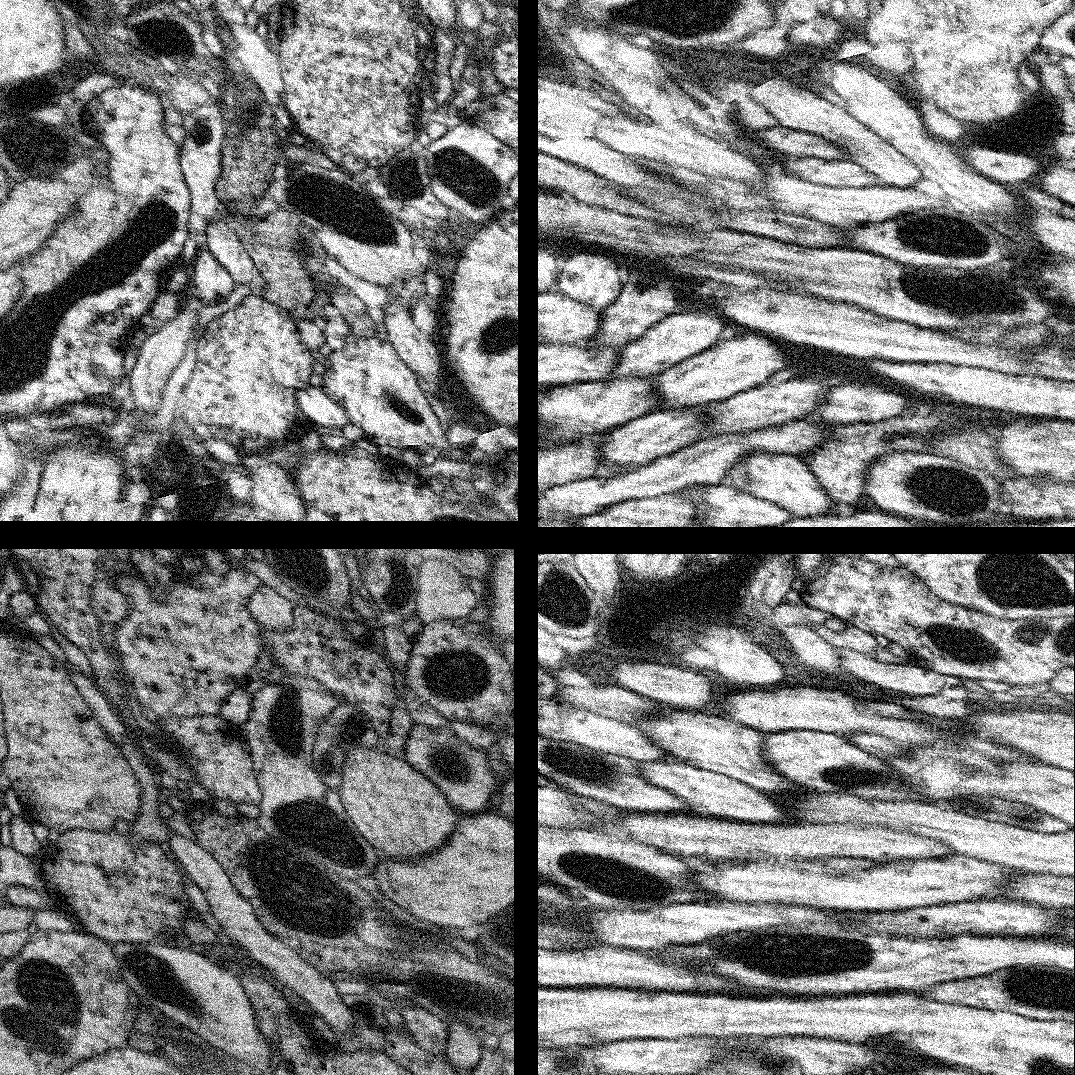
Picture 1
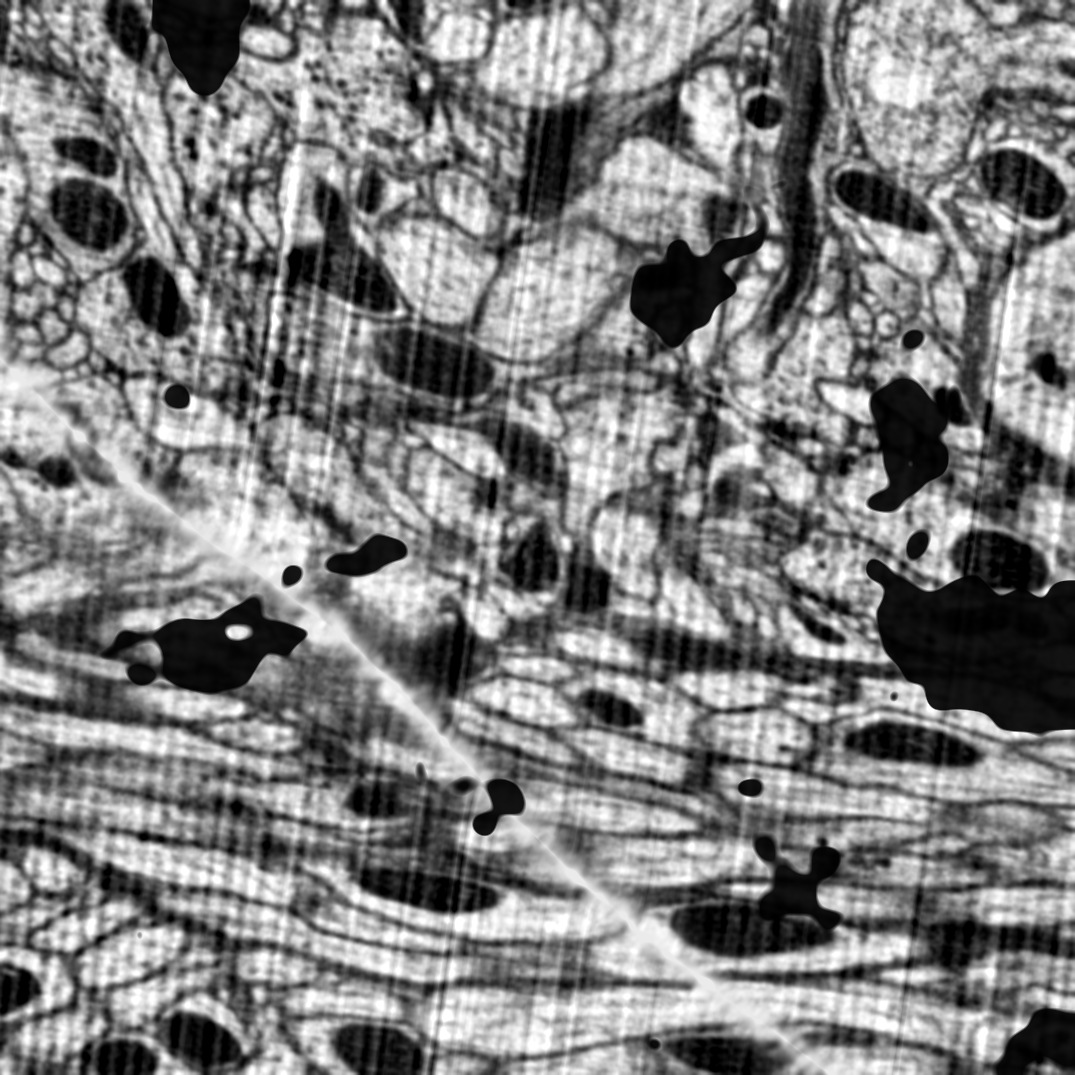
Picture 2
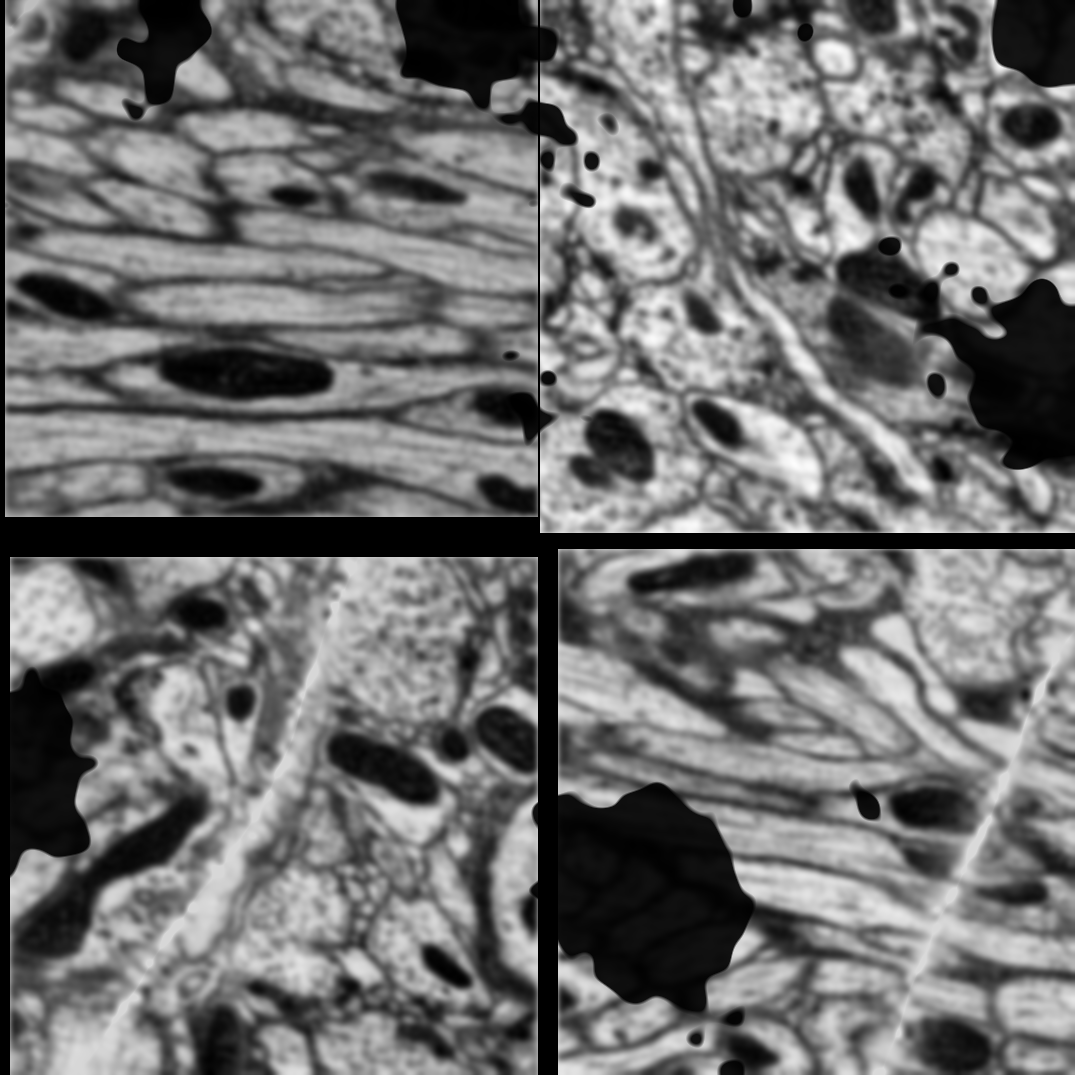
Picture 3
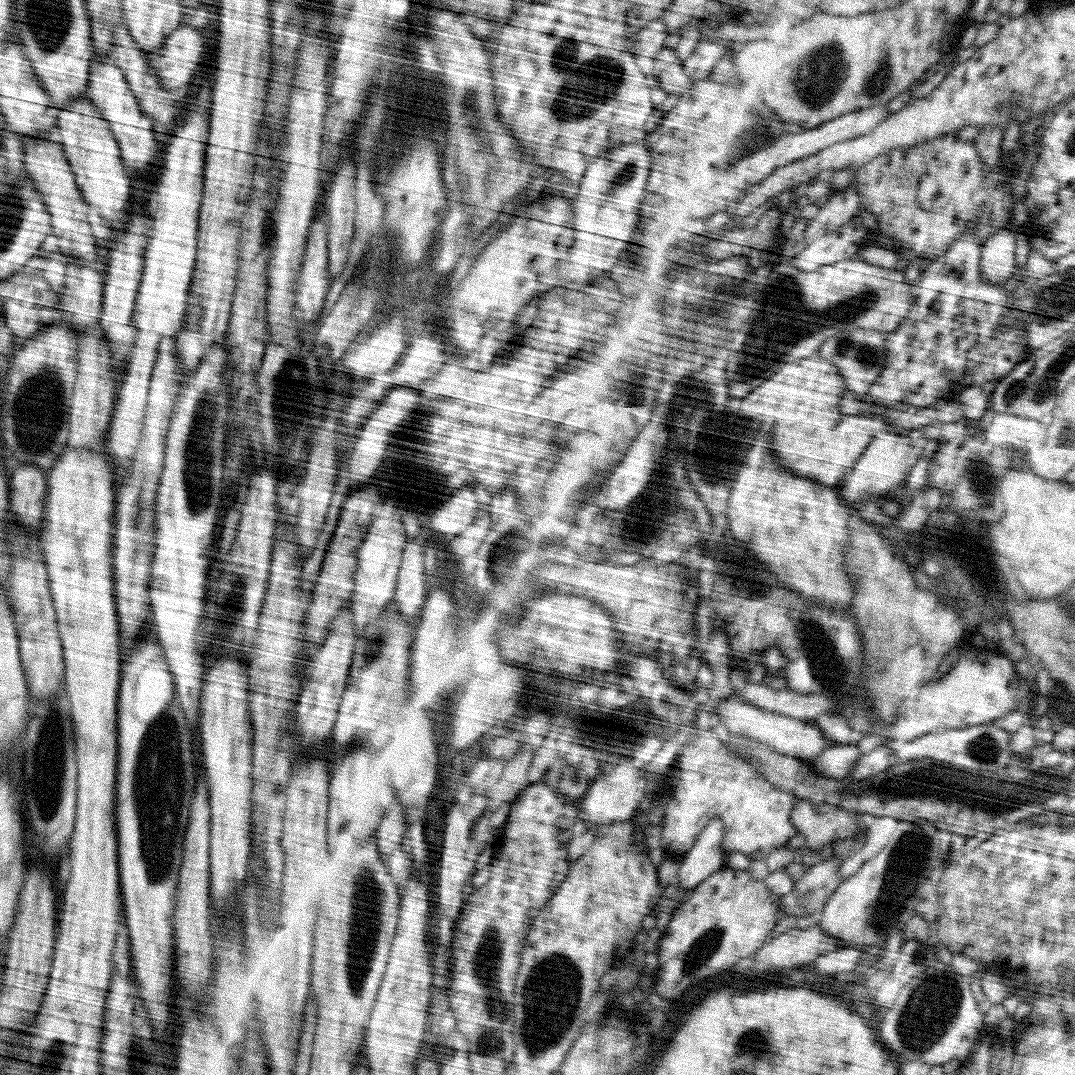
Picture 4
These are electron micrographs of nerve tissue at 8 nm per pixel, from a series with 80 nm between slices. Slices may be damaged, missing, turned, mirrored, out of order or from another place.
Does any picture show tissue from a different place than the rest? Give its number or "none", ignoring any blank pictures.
none

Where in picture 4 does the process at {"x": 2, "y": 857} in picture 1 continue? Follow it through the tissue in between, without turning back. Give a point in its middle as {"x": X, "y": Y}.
{"x": 698, "y": 66}

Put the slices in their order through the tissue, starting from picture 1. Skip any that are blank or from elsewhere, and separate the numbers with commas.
1, 3, 4, 2

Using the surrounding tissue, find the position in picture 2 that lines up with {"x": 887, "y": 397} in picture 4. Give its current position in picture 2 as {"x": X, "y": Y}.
{"x": 415, "y": 160}

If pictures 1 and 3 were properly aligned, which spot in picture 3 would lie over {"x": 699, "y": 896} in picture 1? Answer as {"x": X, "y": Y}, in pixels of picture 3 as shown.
{"x": 159, "y": 316}

